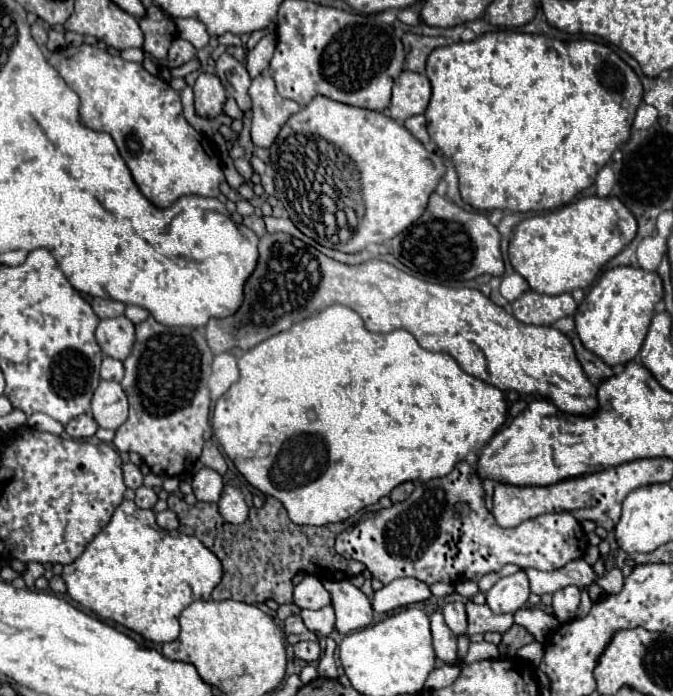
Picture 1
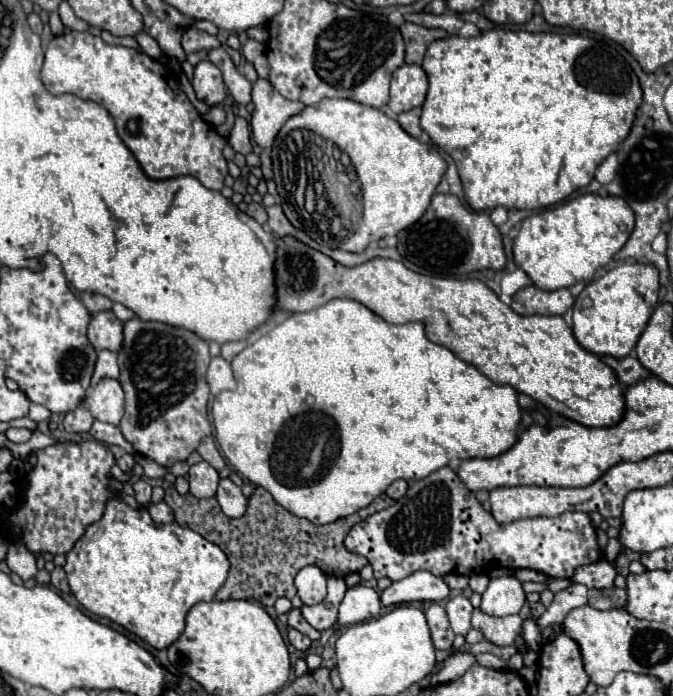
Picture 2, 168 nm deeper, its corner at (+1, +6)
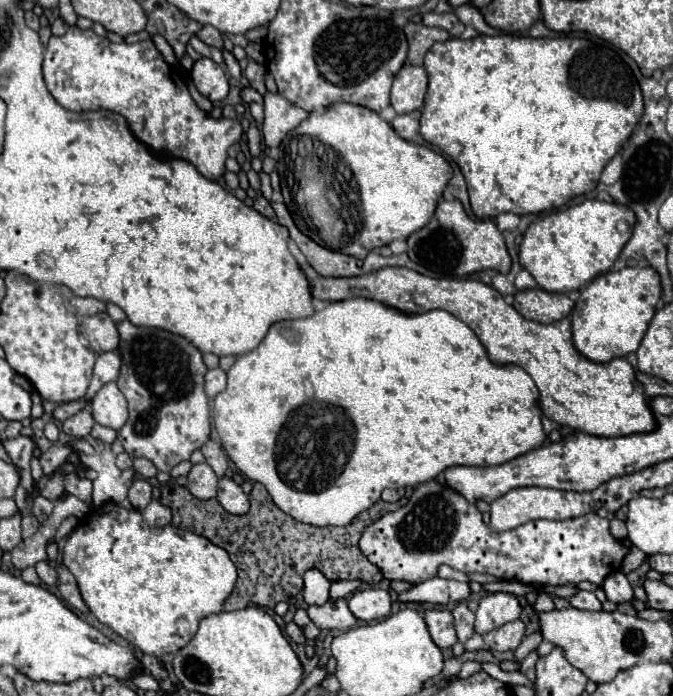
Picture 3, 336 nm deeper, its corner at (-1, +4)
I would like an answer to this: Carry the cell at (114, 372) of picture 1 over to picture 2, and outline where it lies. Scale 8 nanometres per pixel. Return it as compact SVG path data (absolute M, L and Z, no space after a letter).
M101 351L101 353L99 353L99 357L97 357L97 367L95 367L91 385L99 383L103 377L113 377L113 379L119 377L117 353L113 353L113 351Z

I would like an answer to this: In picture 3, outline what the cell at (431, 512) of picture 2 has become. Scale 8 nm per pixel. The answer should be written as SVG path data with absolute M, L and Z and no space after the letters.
M429 481L419 485L409 503L399 507L393 513L387 513L373 525L369 525L359 541L365 557L375 563L387 579L403 579L409 583L421 583L437 575L439 565L449 565L463 573L489 573L497 579L519 581L529 585L567 585L591 581L601 585L603 579L621 569L621 561L629 553L623 541L615 539L609 531L609 519L599 517L597 513L587 513L581 517L565 519L565 521L529 521L507 533L493 533L483 519L479 509L465 501L457 491L445 487L441 481Z

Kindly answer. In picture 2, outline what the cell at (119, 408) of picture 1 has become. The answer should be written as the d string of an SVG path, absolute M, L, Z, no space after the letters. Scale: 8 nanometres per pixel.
M101 379L95 387L89 389L85 407L97 421L119 425L123 417L125 395L117 379Z

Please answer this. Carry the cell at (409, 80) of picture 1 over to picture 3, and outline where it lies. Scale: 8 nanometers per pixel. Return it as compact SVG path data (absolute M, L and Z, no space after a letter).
M405 63L393 79L391 105L401 113L411 113L423 107L423 97L427 93L427 73L423 67Z

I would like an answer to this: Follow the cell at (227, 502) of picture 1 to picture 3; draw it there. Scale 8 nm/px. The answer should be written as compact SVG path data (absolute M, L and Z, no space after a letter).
M219 479L217 499L223 505L223 509L231 515L245 515L249 511L249 499L233 479Z

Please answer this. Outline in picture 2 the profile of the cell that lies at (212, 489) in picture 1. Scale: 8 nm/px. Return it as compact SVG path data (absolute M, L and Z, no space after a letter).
M201 461L191 467L189 485L191 485L191 495L195 497L215 497L219 485L219 473L207 461Z

